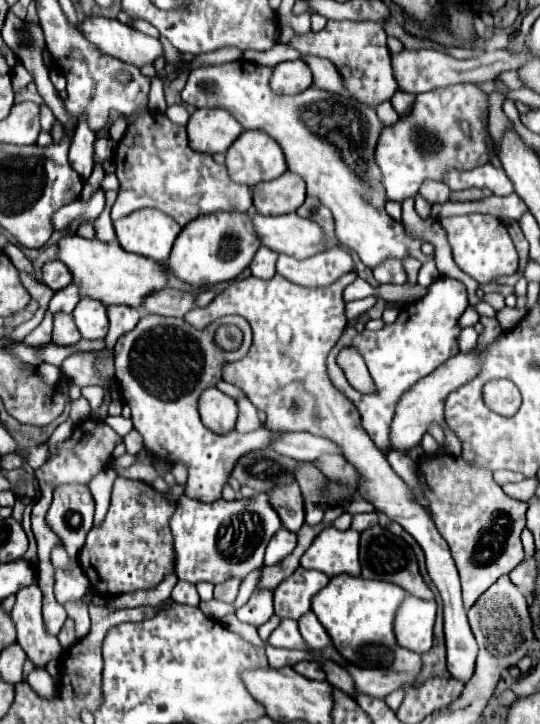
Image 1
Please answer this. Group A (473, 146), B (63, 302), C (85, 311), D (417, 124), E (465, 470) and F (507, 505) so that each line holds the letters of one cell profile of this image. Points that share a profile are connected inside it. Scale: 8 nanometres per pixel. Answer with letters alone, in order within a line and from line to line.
A D
B
C
E F

